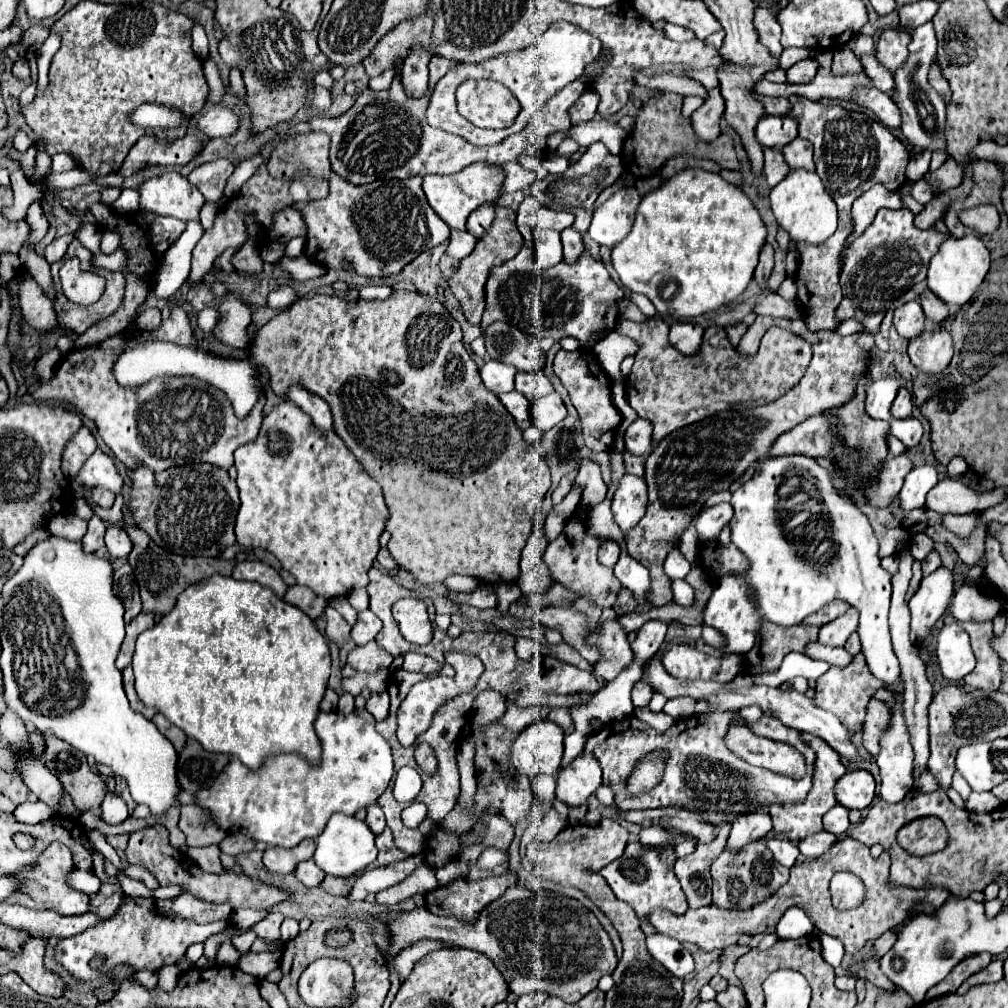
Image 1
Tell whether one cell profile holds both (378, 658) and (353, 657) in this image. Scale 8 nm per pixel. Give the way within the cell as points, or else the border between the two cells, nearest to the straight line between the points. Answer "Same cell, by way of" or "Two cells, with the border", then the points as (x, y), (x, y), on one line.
Same cell, by way of (365, 655)

